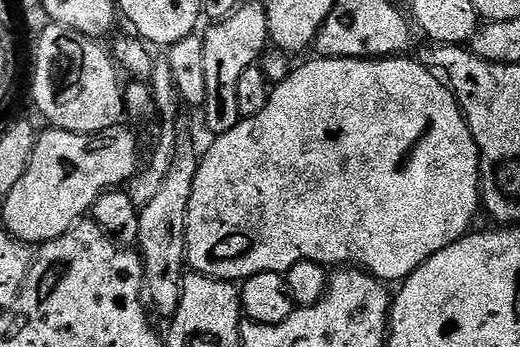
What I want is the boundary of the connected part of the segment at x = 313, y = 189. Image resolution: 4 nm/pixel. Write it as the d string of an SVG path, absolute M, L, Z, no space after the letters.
M317 56L317 57L314 57L314 59L315 59L315 60L314 60L314 62L305 62L305 63L303 63L303 64L302 64L302 66L301 66L301 67L299 67L299 68L298 68L298 70L297 70L297 67L296 67L296 69L294 69L294 70L293 70L293 71L292 71L292 72L290 72L290 74L288 74L288 75L287 75L287 76L286 76L286 79L285 79L285 80L283 80L283 81L282 81L282 82L280 82L280 83L278 83L278 84L277 84L277 85L274 85L274 86L273 86L273 87L272 87L272 90L271 90L271 93L270 93L270 96L269 96L269 99L268 99L268 100L267 100L267 108L263 108L263 112L259 112L259 113L258 113L258 114L256 114L256 115L255 115L255 116L251 116L251 117L250 117L250 118L242 118L242 119L241 119L241 121L240 121L240 122L238 122L238 123L237 123L237 126L236 126L236 127L235 127L235 128L231 128L231 132L227 132L227 133L226 133L226 134L219 134L219 135L216 135L216 137L214 137L214 138L213 138L213 139L212 139L212 141L213 141L213 143L211 143L211 144L210 144L210 146L209 146L209 151L207 151L207 152L206 152L206 154L204 154L204 153L202 153L202 154L201 154L201 155L200 155L200 158L199 158L199 159L200 159L200 162L199 162L199 164L198 164L198 166L197 166L197 175L196 175L196 176L195 176L195 178L194 178L194 188L193 188L193 191L192 191L192 192L191 192L191 198L190 198L190 206L189 206L189 207L188 207L188 208L187 208L187 224L186 224L186 254L185 254L185 257L186 257L186 259L187 259L187 266L188 266L188 269L189 269L189 270L190 270L190 271L197 271L197 272L198 272L198 273L200 273L200 274L202 274L202 275L203 275L203 276L205 276L205 277L207 277L207 278L218 278L218 280L220 280L220 281L227 281L227 282L232 282L232 283L234 283L234 284L240 284L240 283L242 283L242 282L244 282L244 281L245 281L245 279L247 279L247 278L250 278L250 277L251 277L251 276L255 276L255 275L256 275L256 274L262 274L262 273L263 273L263 272L271 272L271 273L272 273L272 274L279 274L279 275L284 275L284 273L285 273L285 271L287 271L287 270L290 270L290 269L291 269L291 268L295 268L295 264L299 264L299 263L300 263L300 262L317 262L317 263L319 263L319 265L321 265L321 266L323 266L323 267L326 267L326 268L345 268L345 267L349 267L349 268L360 268L360 269L363 269L363 270L367 270L367 271L369 271L369 273L370 273L370 274L374 274L374 276L376 276L376 278L378 278L378 279L379 279L379 281L381 281L381 282L383 282L383 283L386 283L386 284L400 284L400 283L402 283L402 282L404 282L404 281L405 281L405 279L406 279L406 278L410 278L410 276L412 276L412 275L413 275L413 273L414 273L414 272L416 272L416 271L417 271L417 269L418 269L418 268L420 268L420 266L422 266L422 265L423 265L423 264L424 264L424 263L425 263L425 262L426 262L426 261L427 261L427 260L431 260L431 256L435 256L435 255L436 255L436 254L438 254L438 253L439 253L439 252L443 252L443 251L444 251L444 250L445 250L445 249L446 249L446 248L447 248L447 247L448 247L448 246L450 246L450 245L451 245L451 244L455 244L455 243L456 243L456 242L458 242L458 241L459 241L459 240L460 240L460 238L463 238L463 237L465 237L465 235L466 235L466 234L468 234L468 233L470 233L470 230L471 230L471 227L472 227L472 226L469 226L469 225L471 225L471 224L472 224L472 222L473 222L473 217L475 217L475 216L476 216L476 214L477 214L477 210L478 210L478 214L479 214L479 207L480 207L480 206L481 206L481 153L480 153L480 152L479 152L479 148L478 148L478 147L477 147L477 145L476 145L476 144L475 144L475 136L471 136L471 128L470 128L470 127L469 127L469 125L468 125L468 124L467 124L467 120L466 120L466 119L465 119L465 114L464 114L464 112L463 112L463 111L461 111L461 106L460 106L460 104L458 104L458 103L457 103L457 97L456 97L456 96L455 96L455 95L453 95L453 91L452 91L452 90L450 90L450 89L449 89L449 87L448 87L448 85L446 85L446 83L445 83L445 82L444 82L444 81L442 81L442 79L441 79L441 78L440 78L440 77L438 77L438 75L437 75L437 74L436 74L436 73L434 73L434 71L433 71L433 70L432 70L432 69L430 69L430 67L427 67L427 66L424 66L424 65L423 65L423 64L422 64L422 63L421 63L421 62L420 62L420 60L418 60L418 59L417 59L417 58L416 58L416 57L413 57L413 58L409 58L409 57L410 57L410 56L394 56L394 57L381 57L381 58L359 58L359 59L347 59L347 58L324 58L324 57L320 57L320 56Z

